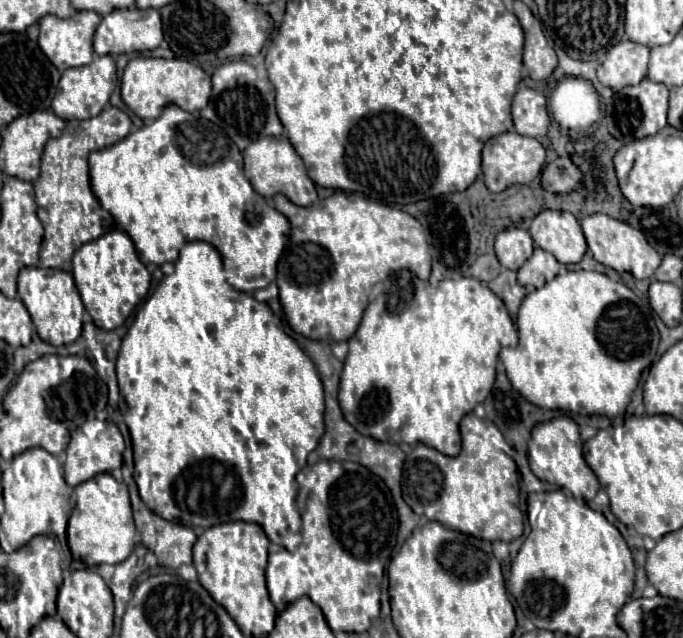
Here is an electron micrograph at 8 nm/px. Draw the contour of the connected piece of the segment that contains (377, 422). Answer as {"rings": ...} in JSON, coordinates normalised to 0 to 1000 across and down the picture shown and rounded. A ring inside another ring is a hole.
{"rings":[[[590,423],[575,429],[572,436],[567,436],[561,442],[561,458],[552,461],[540,483],[531,492],[531,502],[523,514],[523,520],[517,524],[517,530],[511,530],[511,552],[505,561],[505,574],[502,574],[502,586],[499,586],[499,605],[496,605],[496,636],[505,649],[505,658],[526,677],[534,680],[540,687],[552,687],[555,693],[575,693],[575,696],[622,696],[631,699],[637,705],[643,705],[652,715],[669,715],[675,708],[675,680],[672,680],[672,661],[681,649],[693,646],[693,639],[698,633],[704,633],[716,614],[719,605],[725,599],[725,574],[728,574],[728,558],[734,542],[754,542],[757,539],[757,517],[754,508],[739,483],[739,476],[716,455],[716,448],[704,445],[695,436],[669,436],[669,439],[646,439],[643,445],[631,448],[619,439],[613,439],[611,433],[605,433],[602,426]],[[602,668],[602,683],[590,683],[590,671]]]}

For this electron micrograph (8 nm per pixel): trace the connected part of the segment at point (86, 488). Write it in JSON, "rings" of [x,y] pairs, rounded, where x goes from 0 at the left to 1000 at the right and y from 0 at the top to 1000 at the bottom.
{"rings":[[[142,743],[116,759],[110,765],[110,796],[98,821],[98,850],[107,875],[124,881],[124,887],[180,881],[198,856],[198,818],[186,762],[163,743]]]}

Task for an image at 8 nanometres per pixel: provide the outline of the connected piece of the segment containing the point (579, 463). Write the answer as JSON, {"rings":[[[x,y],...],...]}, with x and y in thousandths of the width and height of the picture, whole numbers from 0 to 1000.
{"rings":[[[818,652],[804,661],[786,665],[780,671],[777,690],[775,690],[775,727],[777,727],[780,743],[789,752],[810,755],[818,765],[839,771],[842,781],[865,784],[865,781],[871,781],[871,774],[877,768],[874,746],[854,721],[854,693],[848,683],[848,668],[833,652]]]}

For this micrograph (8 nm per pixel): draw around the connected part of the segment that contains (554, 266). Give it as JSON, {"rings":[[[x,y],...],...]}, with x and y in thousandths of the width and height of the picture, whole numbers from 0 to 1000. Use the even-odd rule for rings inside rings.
{"rings":[[[783,386],[777,404],[757,423],[757,442],[769,451],[792,451],[801,439],[810,439],[821,426],[821,414],[807,395]]]}

